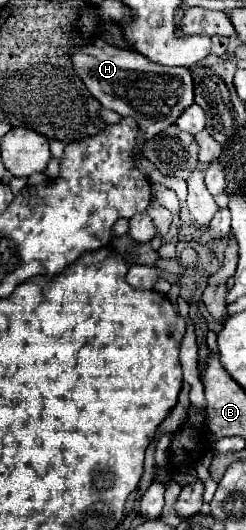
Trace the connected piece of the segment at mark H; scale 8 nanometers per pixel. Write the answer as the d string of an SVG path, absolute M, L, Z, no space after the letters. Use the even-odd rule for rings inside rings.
M96 39L96 43L88 43L84 47L76 47L76 51L72 51L72 67L102 107L138 121L146 135L144 141L150 141L154 135L172 125L194 101L194 83L186 67L158 65L136 51L108 45L102 39Z

